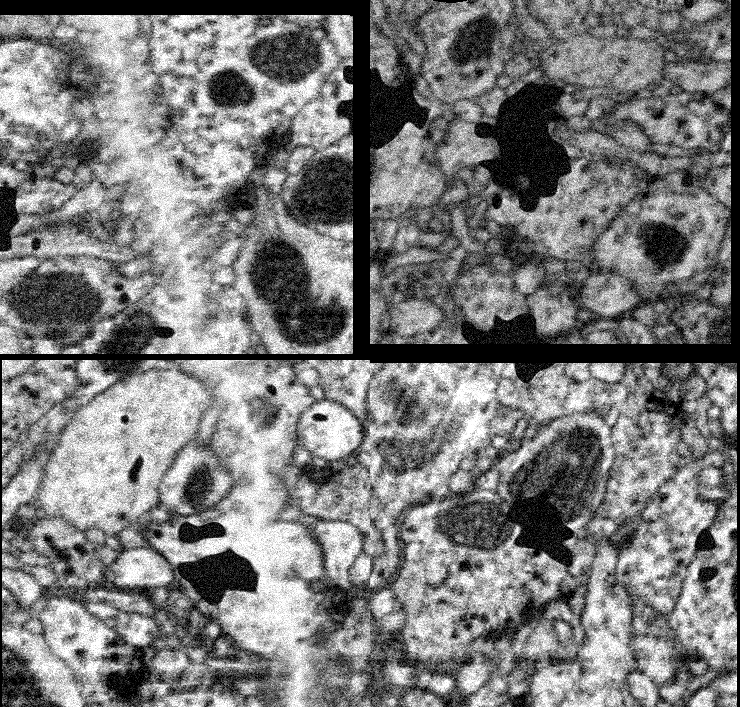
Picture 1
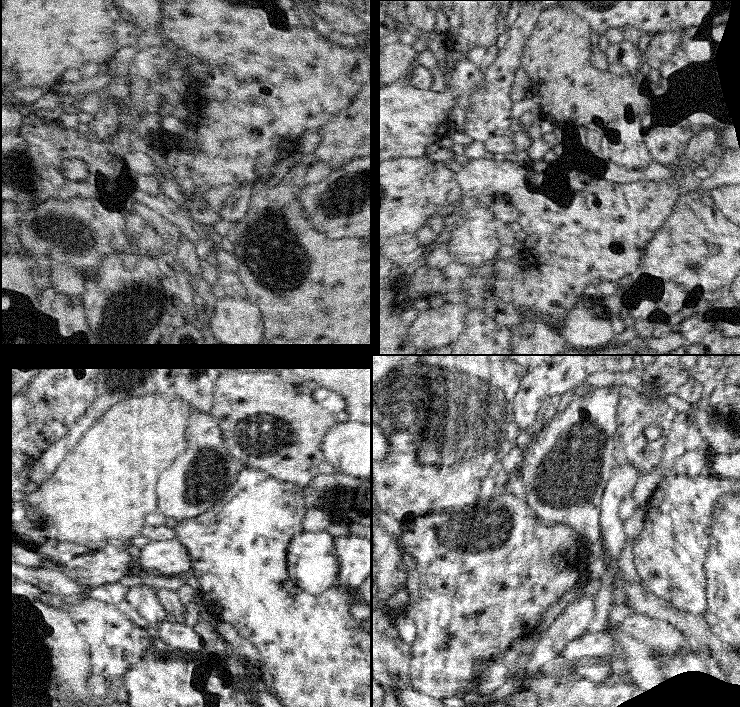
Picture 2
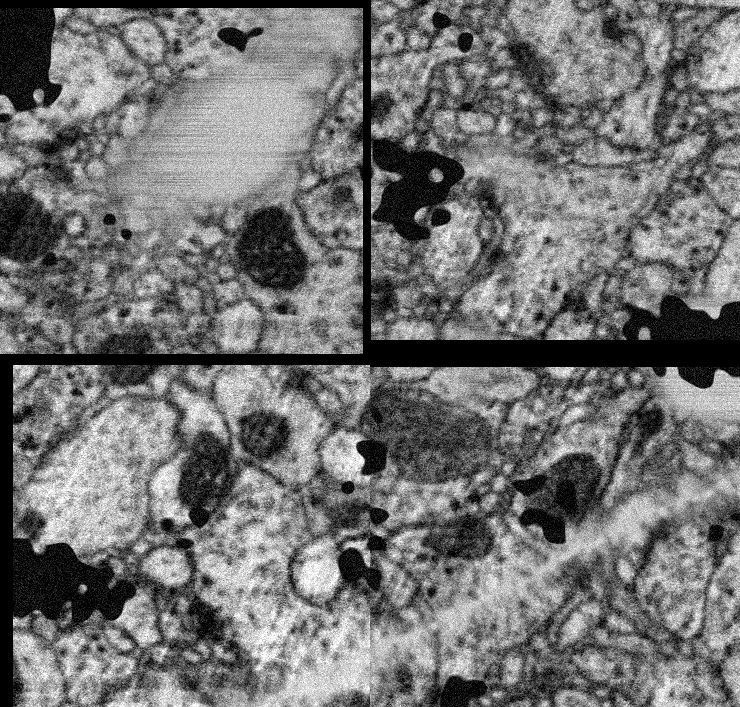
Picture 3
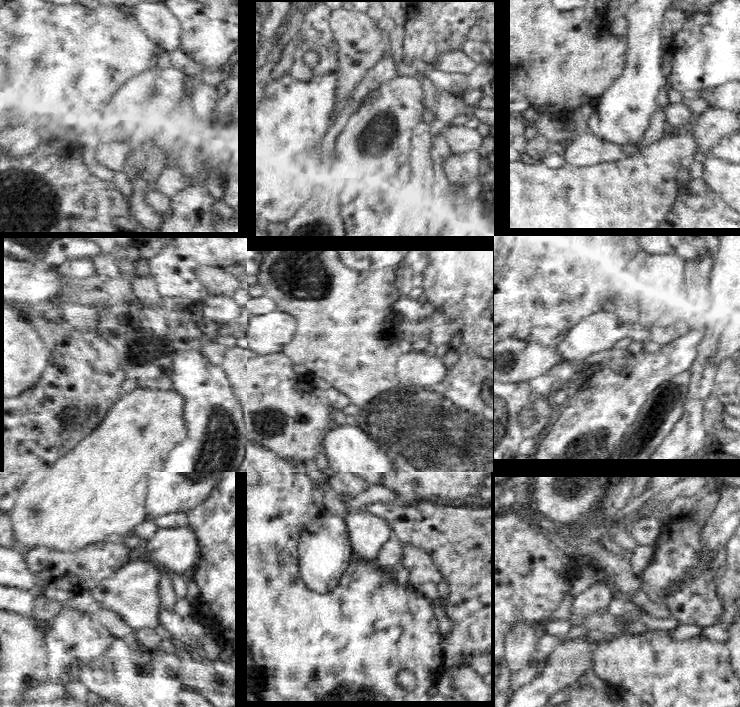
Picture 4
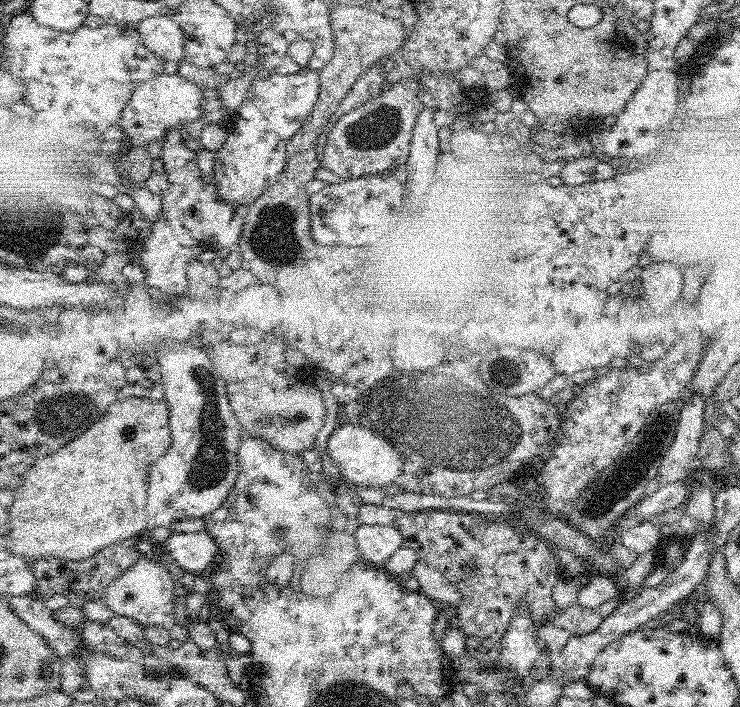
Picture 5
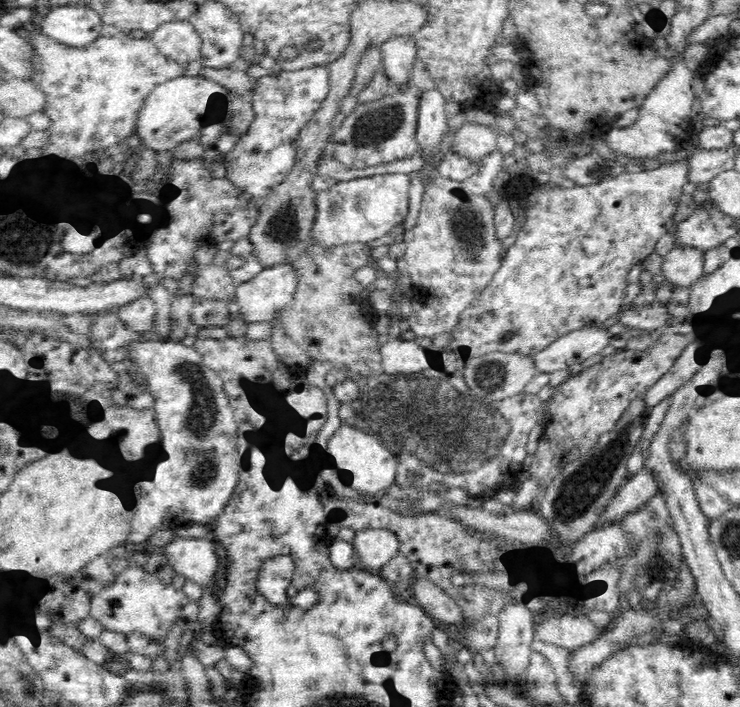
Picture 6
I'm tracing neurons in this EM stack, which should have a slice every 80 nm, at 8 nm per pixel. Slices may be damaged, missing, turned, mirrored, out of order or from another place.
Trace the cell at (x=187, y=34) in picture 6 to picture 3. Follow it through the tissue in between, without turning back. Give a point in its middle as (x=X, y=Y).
(x=147, y=39)

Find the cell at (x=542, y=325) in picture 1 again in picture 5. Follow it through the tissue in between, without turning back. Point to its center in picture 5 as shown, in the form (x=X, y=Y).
(x=595, y=347)

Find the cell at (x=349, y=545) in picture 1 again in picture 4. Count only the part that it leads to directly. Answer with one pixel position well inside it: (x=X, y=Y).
(x=368, y=533)

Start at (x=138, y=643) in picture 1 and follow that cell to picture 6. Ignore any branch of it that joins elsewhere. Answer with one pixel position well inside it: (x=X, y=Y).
(x=137, y=601)

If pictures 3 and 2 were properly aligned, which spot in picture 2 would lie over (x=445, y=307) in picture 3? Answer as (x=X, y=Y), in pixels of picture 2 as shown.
(x=470, y=298)

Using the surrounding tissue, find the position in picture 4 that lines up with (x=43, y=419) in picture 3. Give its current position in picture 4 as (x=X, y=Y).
(x=60, y=408)

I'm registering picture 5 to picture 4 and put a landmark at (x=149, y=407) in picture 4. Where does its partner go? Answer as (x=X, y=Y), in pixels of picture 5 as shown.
(x=137, y=410)

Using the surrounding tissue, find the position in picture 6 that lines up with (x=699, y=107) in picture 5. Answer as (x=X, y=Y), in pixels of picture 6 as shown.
(x=713, y=104)

